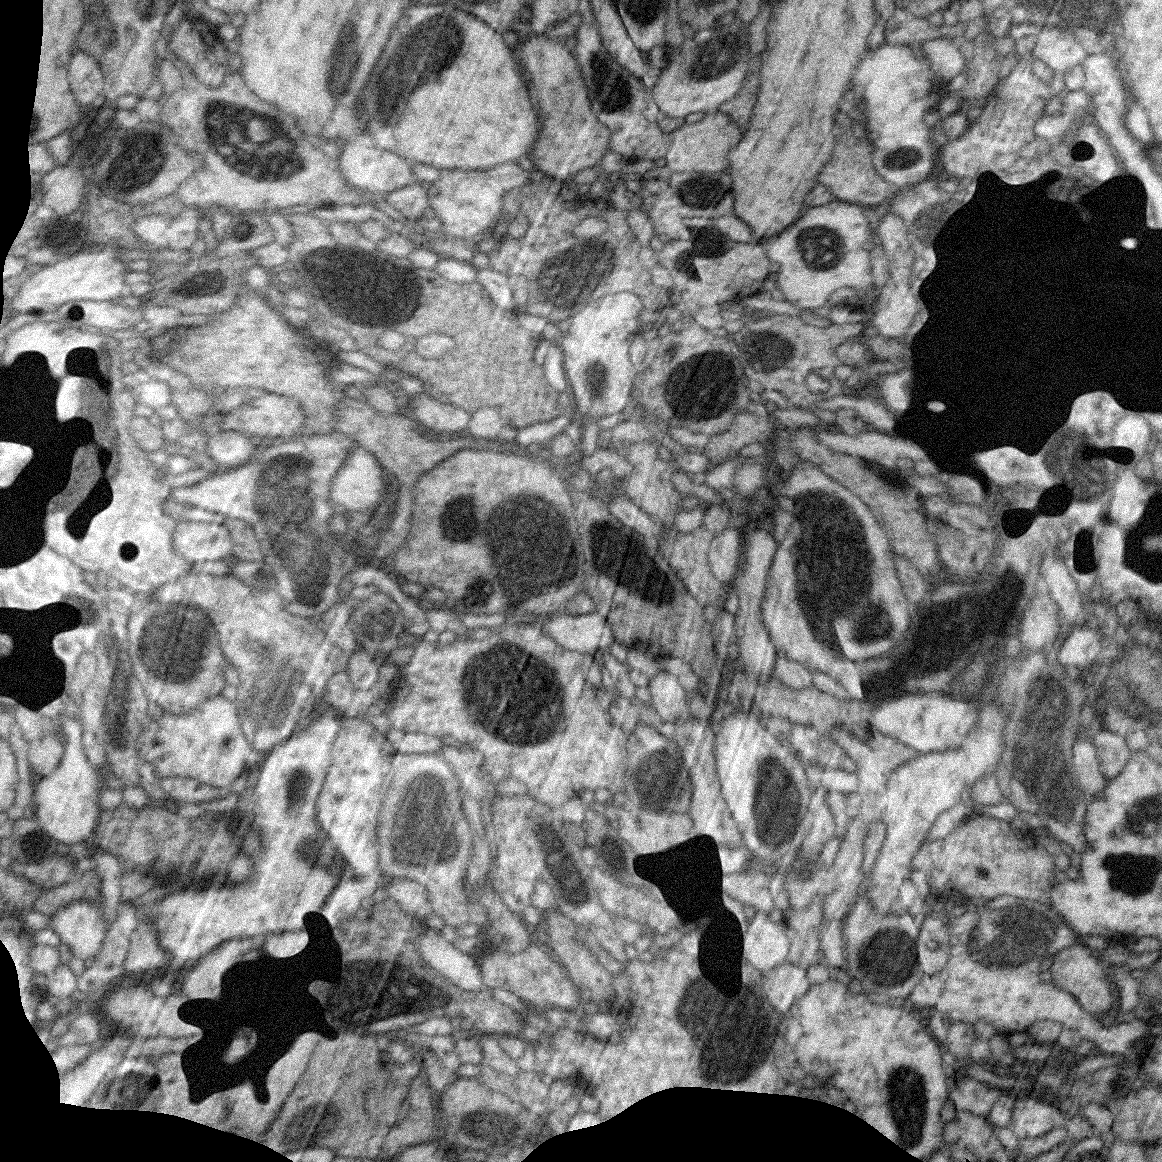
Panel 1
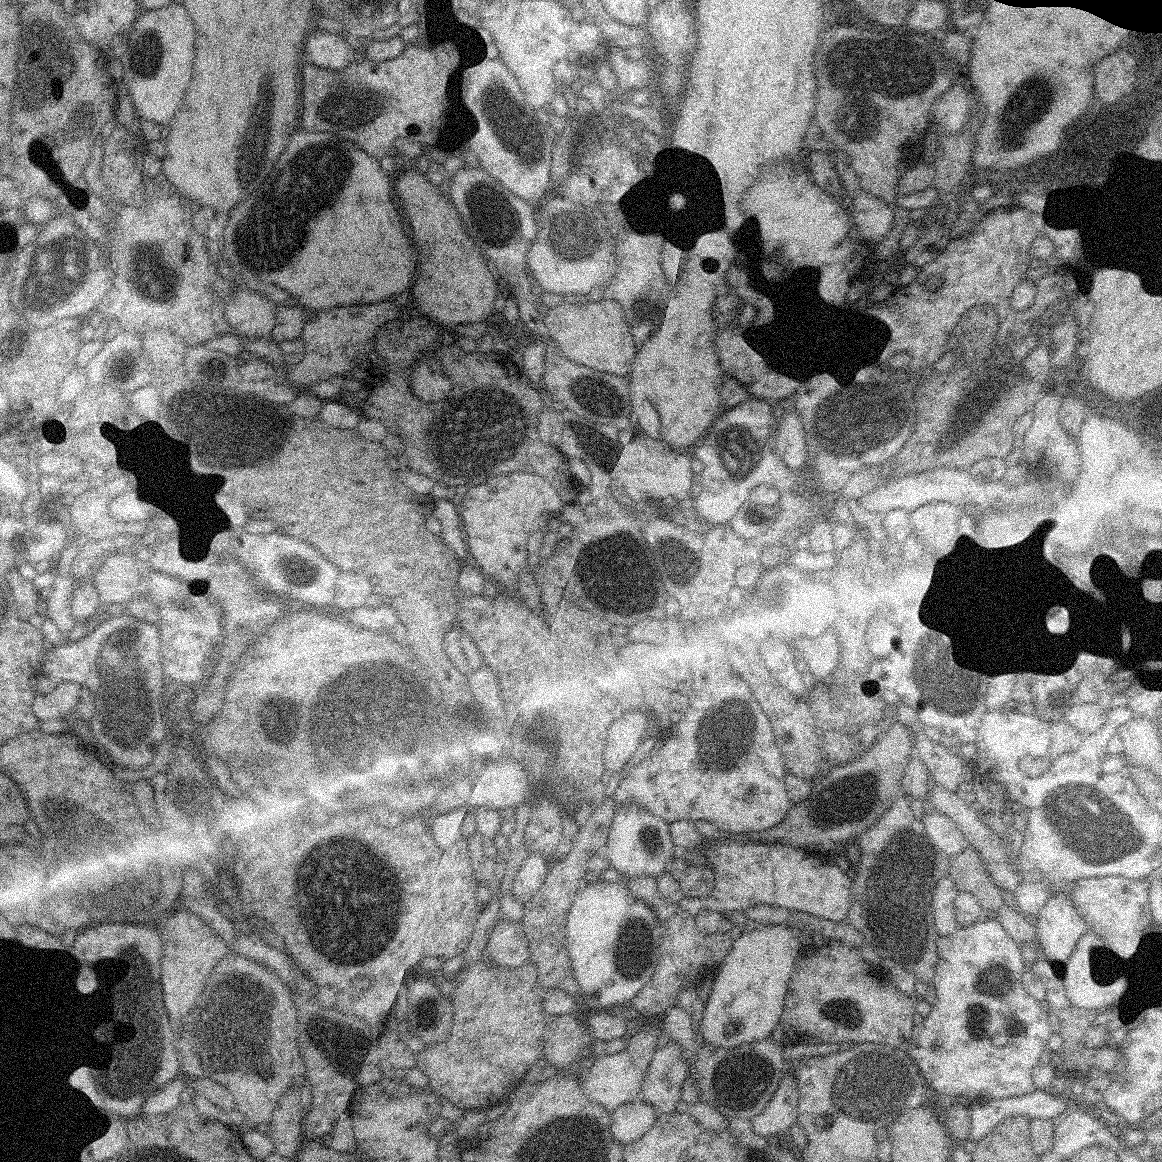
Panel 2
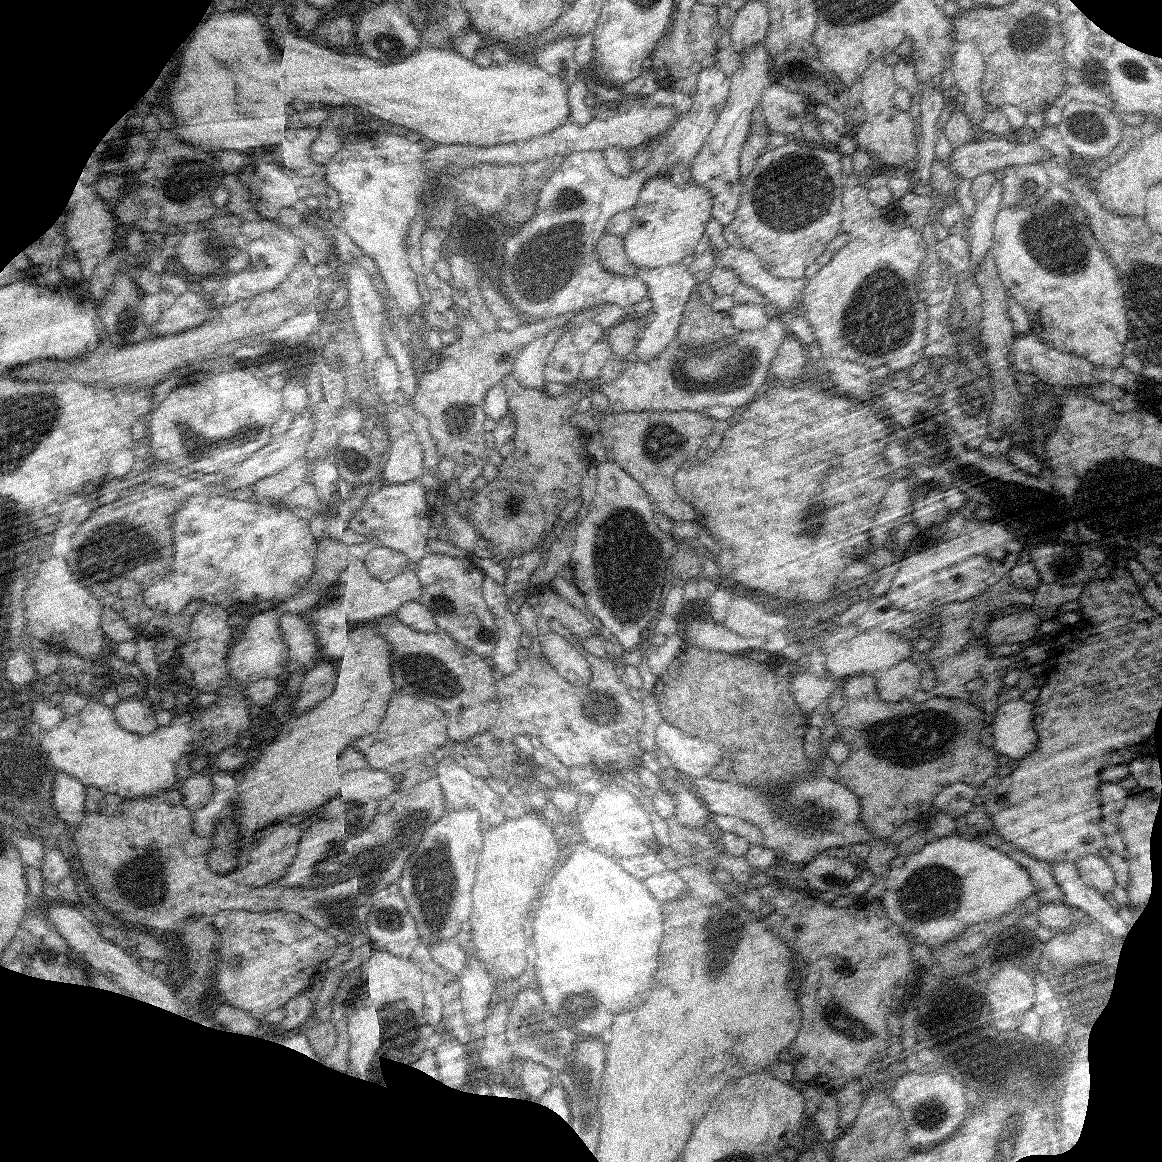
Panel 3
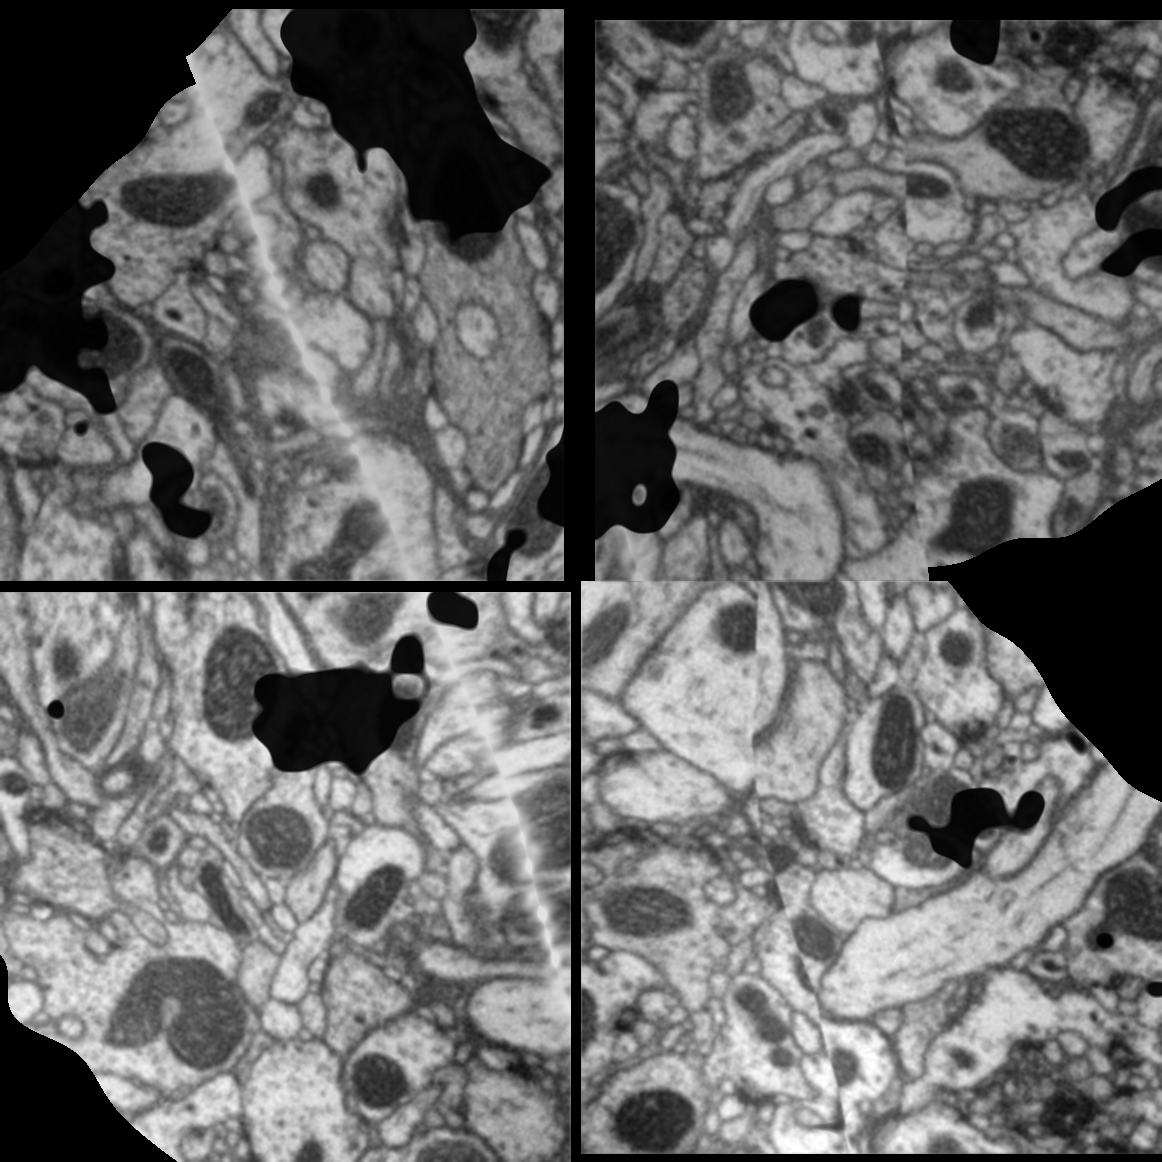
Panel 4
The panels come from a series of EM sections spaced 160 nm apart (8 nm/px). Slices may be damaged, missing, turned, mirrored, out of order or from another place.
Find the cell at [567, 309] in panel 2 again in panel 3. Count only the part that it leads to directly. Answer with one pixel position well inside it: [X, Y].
[412, 729]

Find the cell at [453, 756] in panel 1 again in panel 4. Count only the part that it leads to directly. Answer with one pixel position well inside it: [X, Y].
[153, 746]

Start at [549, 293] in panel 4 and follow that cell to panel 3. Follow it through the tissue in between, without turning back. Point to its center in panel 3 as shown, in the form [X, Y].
[691, 755]

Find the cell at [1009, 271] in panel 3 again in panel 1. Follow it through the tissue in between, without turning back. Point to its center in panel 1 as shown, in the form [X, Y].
[359, 772]

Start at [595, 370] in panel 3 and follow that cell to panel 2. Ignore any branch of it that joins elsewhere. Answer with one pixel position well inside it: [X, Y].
[624, 738]

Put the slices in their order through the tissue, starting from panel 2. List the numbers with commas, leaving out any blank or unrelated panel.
2, 1, 4, 3

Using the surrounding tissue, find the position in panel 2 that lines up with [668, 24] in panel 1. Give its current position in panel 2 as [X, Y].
[555, 192]

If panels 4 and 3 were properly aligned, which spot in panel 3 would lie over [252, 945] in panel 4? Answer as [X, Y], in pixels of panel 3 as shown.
[797, 71]

